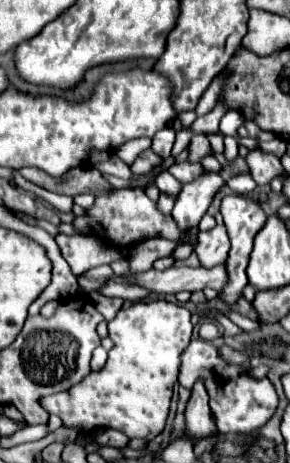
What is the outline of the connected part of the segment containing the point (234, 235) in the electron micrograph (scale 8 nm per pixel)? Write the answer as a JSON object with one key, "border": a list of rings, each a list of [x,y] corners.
{"border":[[[230,193],[222,199],[220,205],[220,213],[224,217],[224,225],[228,229],[228,237],[232,241],[232,249],[228,253],[228,261],[226,261],[226,269],[228,269],[228,283],[226,289],[222,291],[222,299],[226,303],[234,303],[236,299],[242,297],[242,289],[248,285],[248,277],[246,277],[246,265],[250,259],[250,251],[252,251],[252,243],[256,233],[264,227],[266,223],[266,213],[262,209],[262,205],[250,197],[250,195],[238,195],[238,193]]]}

